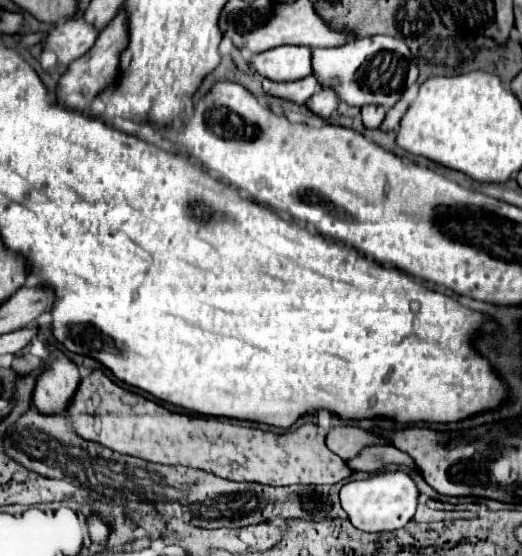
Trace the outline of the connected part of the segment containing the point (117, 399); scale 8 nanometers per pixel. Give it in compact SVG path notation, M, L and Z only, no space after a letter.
M93 369L89 377L81 379L67 405L65 417L71 423L71 429L87 441L95 441L113 451L153 463L179 463L205 469L231 481L253 481L263 485L323 485L337 483L351 475L343 459L327 449L325 431L315 423L305 423L285 433L273 433L219 419L173 413L159 403L129 393L99 369Z

